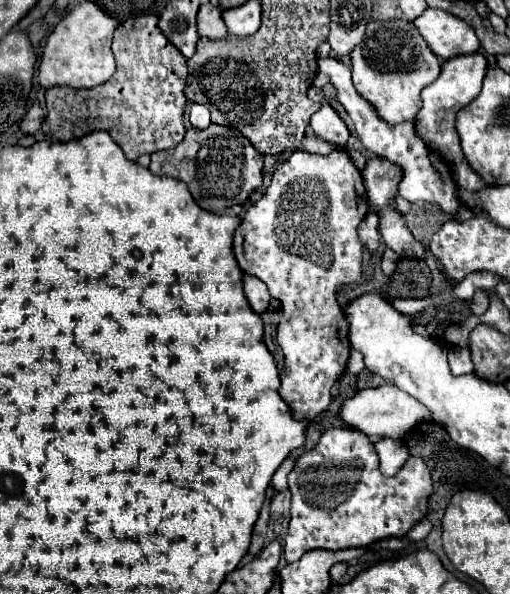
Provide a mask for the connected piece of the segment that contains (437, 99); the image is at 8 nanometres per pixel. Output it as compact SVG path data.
M474 53L474 55L462 55L462 57L454 57L450 61L444 61L440 77L430 83L426 89L422 89L422 109L416 115L414 121L414 129L416 135L428 145L430 151L438 153L444 161L448 161L452 165L452 173L454 173L454 181L460 189L466 191L476 191L476 189L484 189L486 185L480 181L480 177L470 169L470 165L466 163L462 149L460 149L460 137L456 133L454 127L454 119L456 113L466 107L472 99L478 97L480 89L482 89L482 79L486 75L486 57L482 53Z

